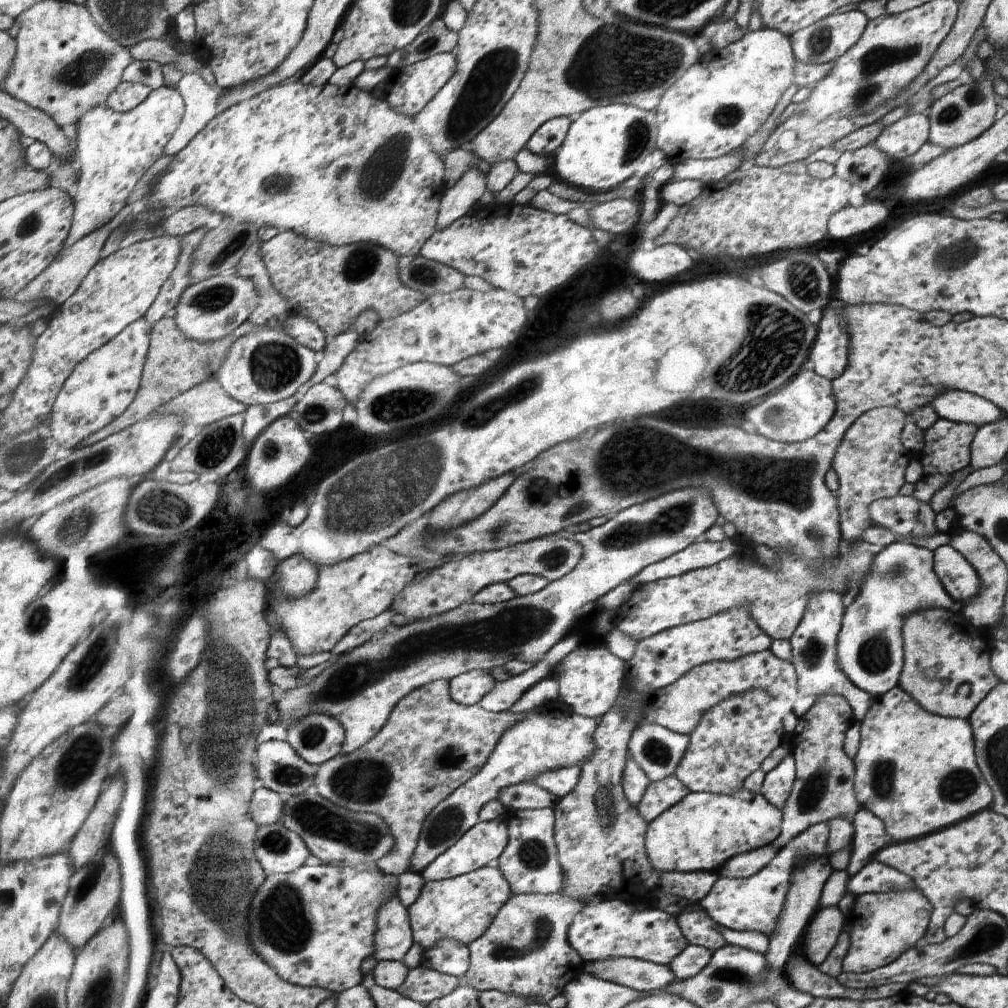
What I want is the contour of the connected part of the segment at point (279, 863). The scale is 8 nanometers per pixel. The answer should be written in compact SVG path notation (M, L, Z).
M282 822L260 825L253 845L254 854L268 876L291 873L304 865L311 853L300 836L288 830Z

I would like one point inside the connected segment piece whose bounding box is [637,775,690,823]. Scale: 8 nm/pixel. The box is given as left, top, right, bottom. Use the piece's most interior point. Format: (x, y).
(662, 795)

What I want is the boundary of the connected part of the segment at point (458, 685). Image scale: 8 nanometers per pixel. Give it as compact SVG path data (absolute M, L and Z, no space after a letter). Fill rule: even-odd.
M472 669L449 681L450 696L462 705L475 705L496 683L487 670Z

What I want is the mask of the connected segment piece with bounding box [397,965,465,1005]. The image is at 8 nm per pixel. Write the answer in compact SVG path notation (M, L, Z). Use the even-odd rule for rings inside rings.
M424 966L409 969L404 984L397 990L403 997L411 998L422 1004L445 997L464 983L464 979L435 971Z

